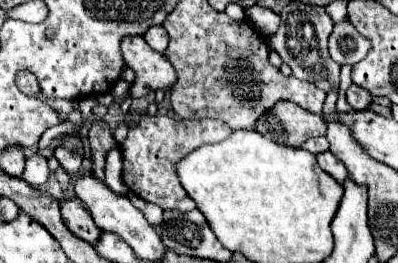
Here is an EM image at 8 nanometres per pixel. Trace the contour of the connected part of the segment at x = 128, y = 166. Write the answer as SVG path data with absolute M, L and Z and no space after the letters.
M143 113L139 123L129 129L125 141L121 143L123 153L123 183L129 187L131 193L139 195L141 199L159 205L161 209L177 209L181 213L189 213L195 209L193 199L181 189L175 163L191 153L193 149L201 147L203 143L217 143L229 137L231 129L217 119L171 119L167 115L147 115Z

